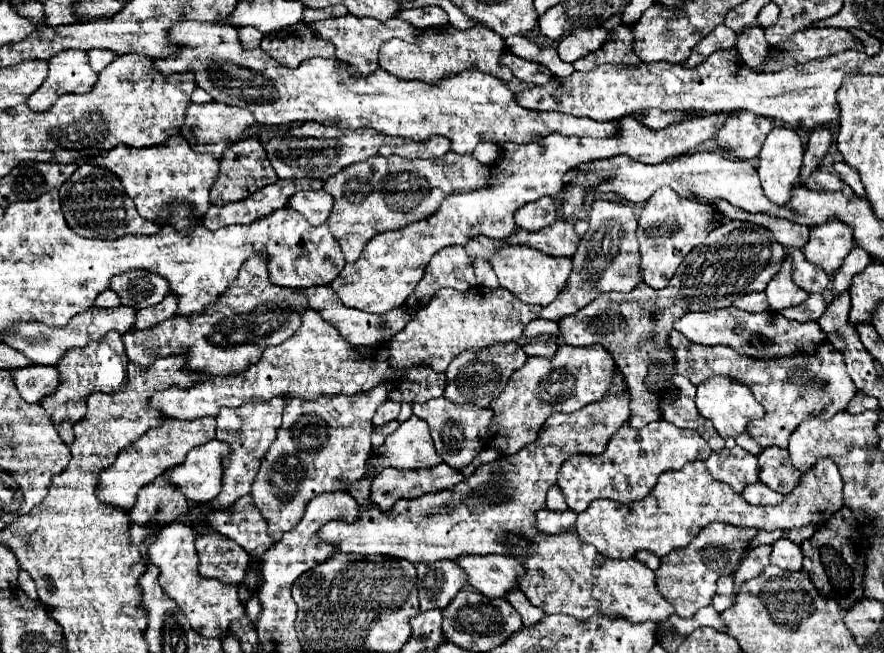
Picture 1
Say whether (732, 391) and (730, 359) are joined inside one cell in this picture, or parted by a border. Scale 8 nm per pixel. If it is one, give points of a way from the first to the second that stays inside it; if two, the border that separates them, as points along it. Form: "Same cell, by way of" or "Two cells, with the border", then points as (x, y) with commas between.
Two cells, with the border (697, 387), (715, 375), (726, 375), (735, 381), (746, 384), (765, 410), (765, 415), (763, 415), (762, 419), (752, 420), (748, 424), (747, 432)

